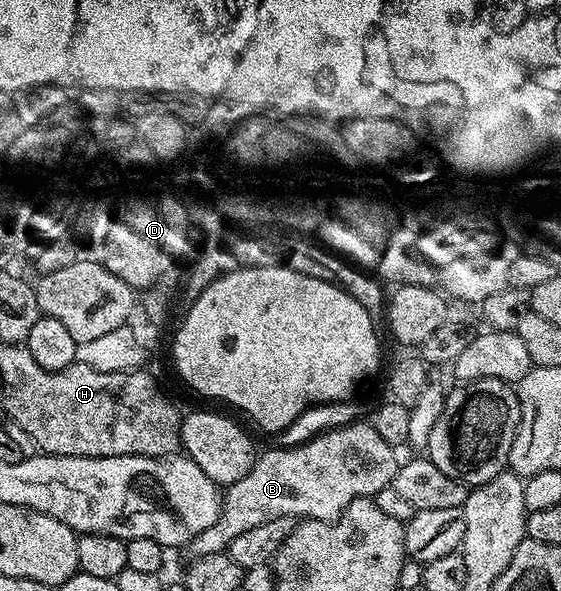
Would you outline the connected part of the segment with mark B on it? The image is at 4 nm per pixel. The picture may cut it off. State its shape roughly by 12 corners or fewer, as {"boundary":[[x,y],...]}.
{"boundary":[[372,425],[269,449],[187,549],[376,498],[398,450]]}

